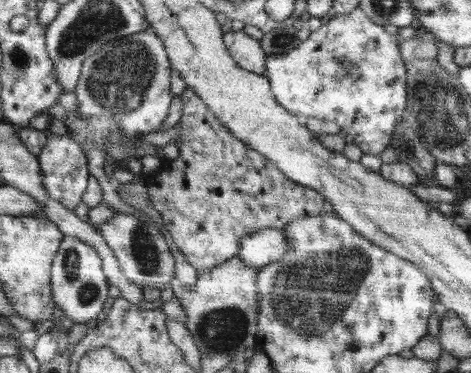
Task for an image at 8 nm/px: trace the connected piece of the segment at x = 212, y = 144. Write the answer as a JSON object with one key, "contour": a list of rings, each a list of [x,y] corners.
{"contour":[[[190,87],[178,98],[184,105],[180,124],[186,128],[174,143],[178,154],[172,159],[168,171],[160,171],[152,184],[148,182],[146,192],[152,206],[162,216],[163,224],[176,246],[194,269],[198,272],[210,270],[236,257],[241,238],[254,231],[266,227],[283,230],[291,220],[316,216],[326,211],[328,202],[322,193],[286,176],[269,158],[250,148],[245,141],[238,140]]]}

